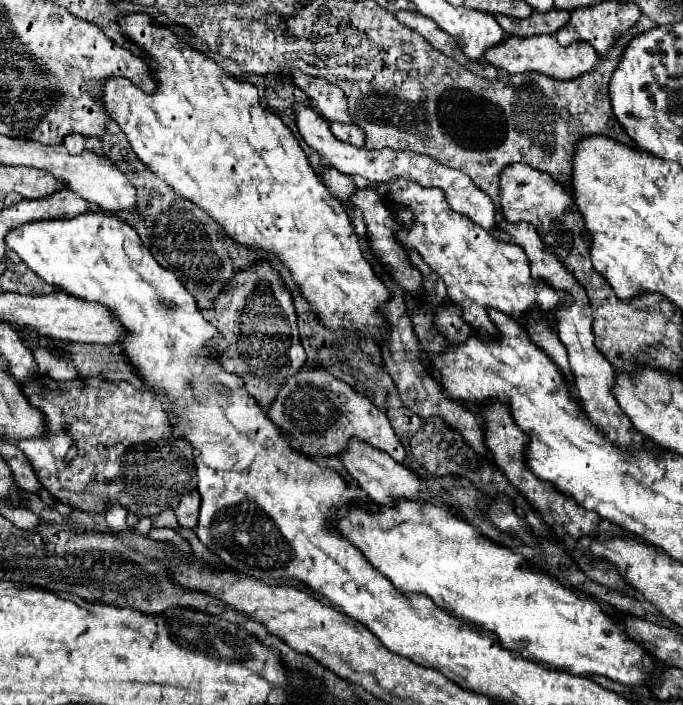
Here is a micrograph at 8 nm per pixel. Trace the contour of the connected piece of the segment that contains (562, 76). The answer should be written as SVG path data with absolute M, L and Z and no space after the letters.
M540 35L540 37L532 37L532 39L516 39L516 37L508 37L506 43L502 43L500 47L494 47L486 53L486 63L502 69L506 73L528 73L528 71L536 71L542 75L548 75L556 81L572 81L578 79L580 75L592 71L598 63L598 55L596 51L592 51L592 47L584 41L576 41L570 47L562 47L560 43L556 43L556 39L552 35Z

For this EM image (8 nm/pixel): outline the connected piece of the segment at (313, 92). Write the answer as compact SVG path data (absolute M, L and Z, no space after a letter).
M300 73L300 77L294 77L294 83L304 93L308 93L308 97L314 103L314 109L326 121L352 123L352 117L348 115L348 99L340 87L328 83L326 79L316 79L304 73Z

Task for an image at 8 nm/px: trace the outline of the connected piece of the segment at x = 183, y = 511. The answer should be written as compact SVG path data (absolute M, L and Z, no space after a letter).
M192 491L190 495L184 495L180 505L174 509L178 525L186 529L194 529L198 523L198 511L200 511L200 495L198 491Z

